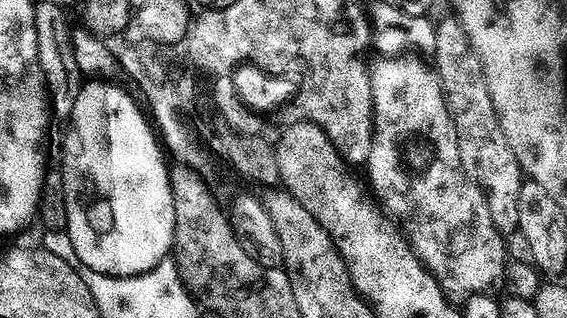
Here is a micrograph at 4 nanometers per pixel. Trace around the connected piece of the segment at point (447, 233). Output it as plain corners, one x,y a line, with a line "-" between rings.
397,54
394,56
379,55
378,61
369,65
370,86
372,88
372,102
374,103
374,133
372,134
372,148
366,159
364,171
370,175
370,188
373,199
377,201
383,212
398,225
406,241
410,244
410,249
418,255
420,262
426,267
427,271
434,276
439,287
447,297
465,298
474,296
477,292
493,293
494,287
501,285
504,281
504,266
508,259
506,255
506,241
503,233
496,230
492,222
492,216
488,214
488,202
484,198
477,186
466,176
466,171
462,169
460,162
460,146
456,142
456,126
453,118
448,114
446,99
440,86
438,73
434,71
429,63
421,60
418,54

